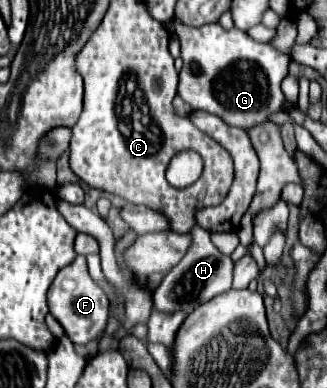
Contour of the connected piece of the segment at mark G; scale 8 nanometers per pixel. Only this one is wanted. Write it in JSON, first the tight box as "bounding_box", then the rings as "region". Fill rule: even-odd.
{"bounding_box":[175,19,289,131],"region":[[[175,19],[175,29],[181,29],[181,59],[179,97],[193,109],[221,117],[231,127],[245,131],[271,121],[273,113],[285,111],[285,95],[281,81],[289,73],[289,55],[277,51],[271,43],[257,43],[239,29],[225,31],[221,25],[187,27]]]}

